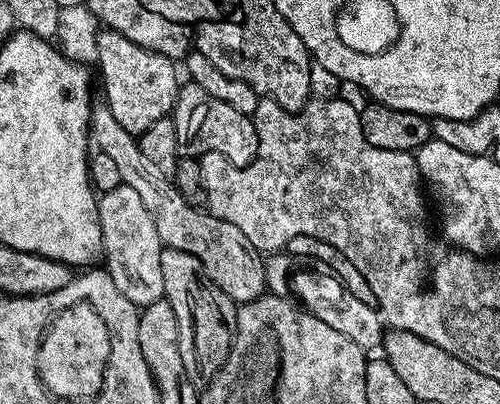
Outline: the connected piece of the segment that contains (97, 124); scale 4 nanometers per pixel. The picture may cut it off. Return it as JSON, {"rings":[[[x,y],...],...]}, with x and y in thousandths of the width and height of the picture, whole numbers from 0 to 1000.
{"rings":[[[198,255],[182,272],[180,347],[196,376],[226,391],[246,455],[274,473],[282,502],[290,502],[290,522],[306,532],[306,562],[314,562],[314,582],[328,609],[354,621],[370,621],[402,646],[402,661],[414,686],[458,740],[472,752],[510,745],[532,723],[528,639],[510,616],[482,569],[466,562],[466,552],[450,552],[450,542],[434,542],[414,517],[390,517],[370,498],[348,446],[298,403],[290,384],[282,384],[272,332],[250,324],[234,295],[226,295],[226,275],[218,275],[212,255]]]}

